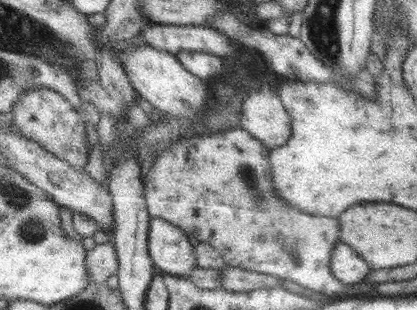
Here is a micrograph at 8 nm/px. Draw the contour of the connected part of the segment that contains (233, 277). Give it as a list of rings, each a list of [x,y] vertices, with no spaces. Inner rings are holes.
[[[229,265],[221,271],[223,272],[223,276],[221,276],[223,288],[234,292],[282,287],[282,282],[284,282],[283,278],[278,278],[276,275],[262,274]]]

